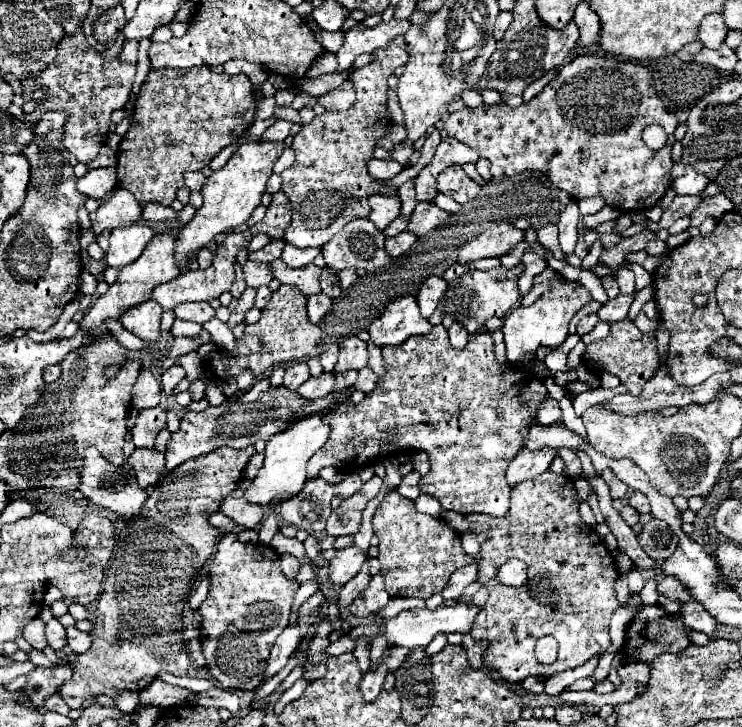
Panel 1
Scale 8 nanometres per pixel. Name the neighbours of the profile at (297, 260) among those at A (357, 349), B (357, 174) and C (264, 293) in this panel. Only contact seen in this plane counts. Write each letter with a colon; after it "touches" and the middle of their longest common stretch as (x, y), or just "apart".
A: apart
B: touches (303, 248)
C: apart

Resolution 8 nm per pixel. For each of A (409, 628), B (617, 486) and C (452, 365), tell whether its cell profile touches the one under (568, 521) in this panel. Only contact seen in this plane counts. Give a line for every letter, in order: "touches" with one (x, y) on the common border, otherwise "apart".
A: touches (473, 621)
B: apart
C: touches (495, 516)

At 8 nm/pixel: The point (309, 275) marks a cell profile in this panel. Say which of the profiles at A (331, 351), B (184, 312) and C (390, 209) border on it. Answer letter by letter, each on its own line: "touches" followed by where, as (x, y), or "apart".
A: apart
B: apart
C: apart

